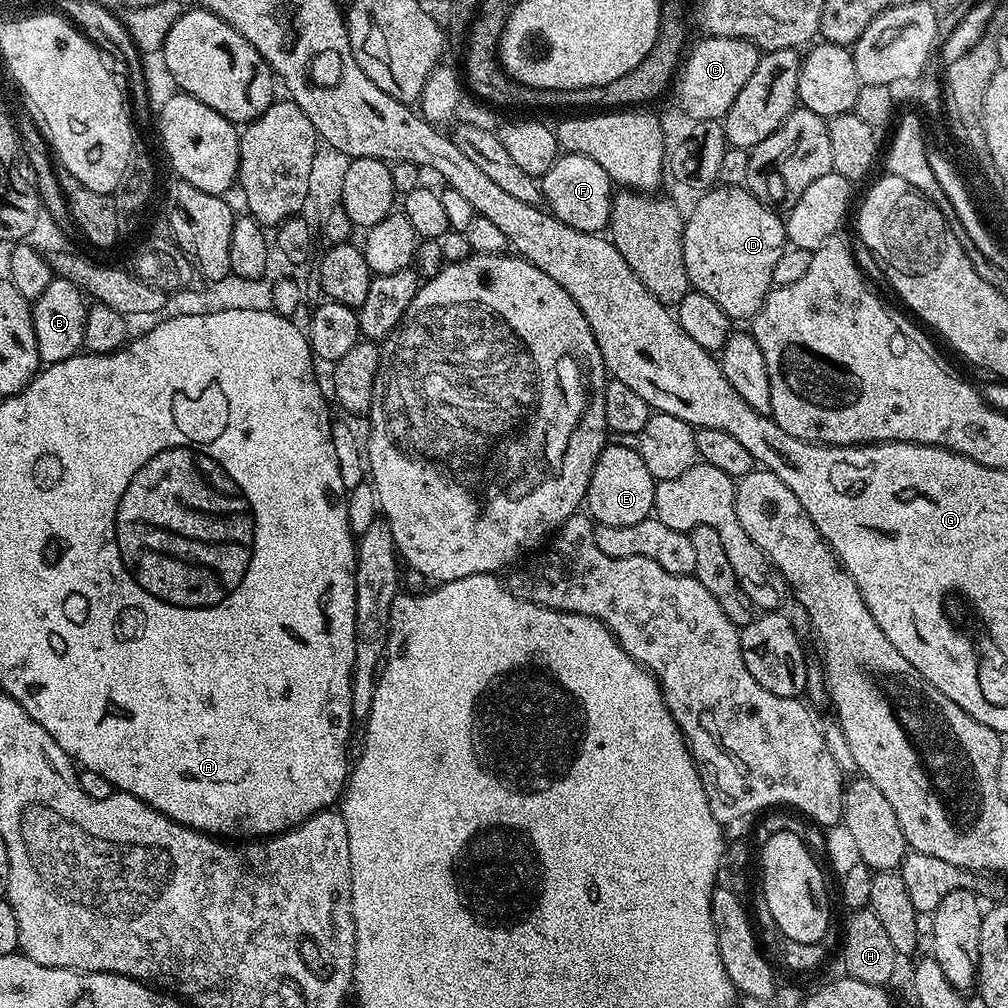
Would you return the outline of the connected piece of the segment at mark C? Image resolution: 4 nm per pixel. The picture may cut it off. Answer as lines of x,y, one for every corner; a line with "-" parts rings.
705,35
703,39
693,46
692,53
690,48
679,69
680,108
689,116
689,121
720,122
730,110
730,106
734,106
734,98
738,98
742,86
750,82
750,74
754,74
762,52
751,41
742,38
718,38

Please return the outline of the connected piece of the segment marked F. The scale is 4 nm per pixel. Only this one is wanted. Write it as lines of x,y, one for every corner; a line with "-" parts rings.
573,152
557,155
550,170
546,170
546,174
539,177
538,183
547,211
566,222
566,226
597,234
603,233
609,227
614,185
606,170
602,170
602,166
594,162
594,158
586,158

